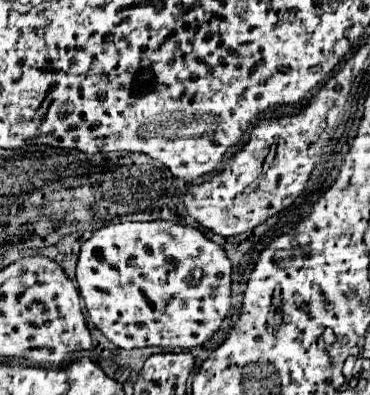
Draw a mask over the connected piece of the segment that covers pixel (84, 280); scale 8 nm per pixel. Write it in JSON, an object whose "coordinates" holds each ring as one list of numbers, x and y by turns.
{"coordinates":[[111,222,101,226,89,240,83,242,79,262,77,262,77,282,79,282,79,292,85,300,85,308,91,314,91,322,101,334,111,340,115,346,133,350,133,348,145,348,145,346,161,346,161,348,195,348,201,346,205,340,209,340,221,326,221,320,225,318,227,310,231,308,231,262,225,256,223,248,217,246,215,242,207,240,205,234,197,228,191,226,179,226,173,222]]}

